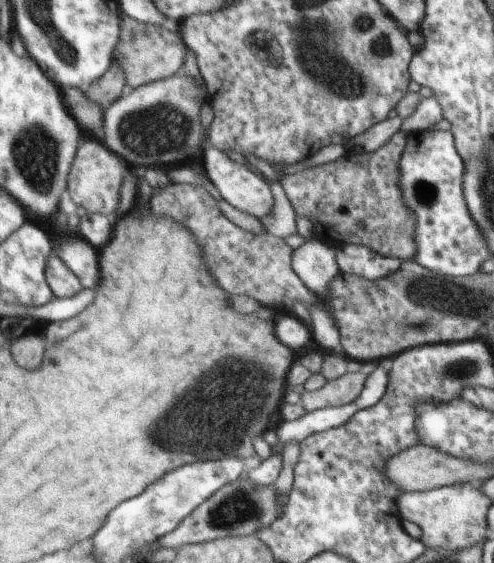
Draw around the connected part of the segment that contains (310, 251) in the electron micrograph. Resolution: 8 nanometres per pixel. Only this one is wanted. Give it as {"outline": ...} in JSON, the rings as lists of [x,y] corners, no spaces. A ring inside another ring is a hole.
{"outline":[[[307,241],[295,249],[295,272],[314,294],[324,296],[331,281],[338,276],[338,259],[334,257],[338,257],[338,253],[332,253],[326,243]]]}

